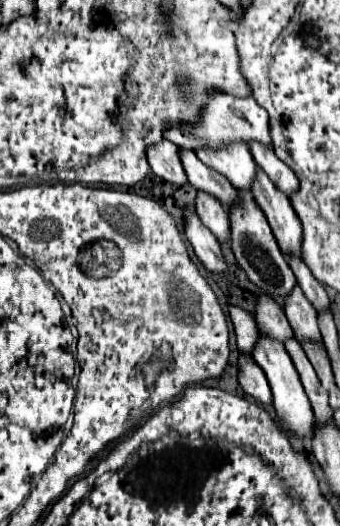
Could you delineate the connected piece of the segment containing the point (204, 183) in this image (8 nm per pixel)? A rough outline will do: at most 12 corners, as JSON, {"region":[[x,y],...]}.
{"region":[[180,149],[188,181],[224,207],[238,199],[230,181],[206,167],[194,151]]}

